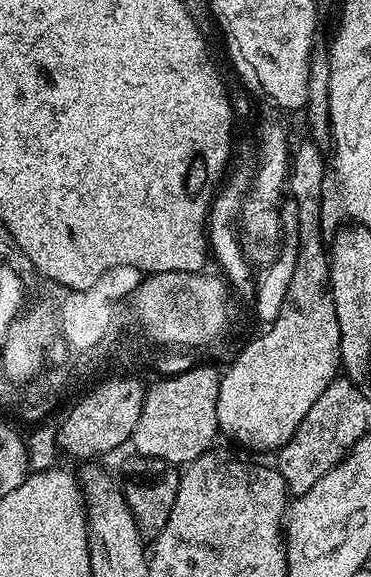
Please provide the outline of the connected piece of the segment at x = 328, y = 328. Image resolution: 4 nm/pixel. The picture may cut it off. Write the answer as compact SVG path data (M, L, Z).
M307 139L294 150L288 169L287 189L292 193L297 215L299 247L294 256L294 271L286 287L285 299L277 319L270 322L269 331L249 342L233 363L220 376L217 415L220 432L241 445L265 451L278 450L299 429L309 408L321 397L322 391L338 376L340 363L340 327L337 322L336 304L331 291L330 256L327 239L323 237L323 191L325 189L324 150Z

